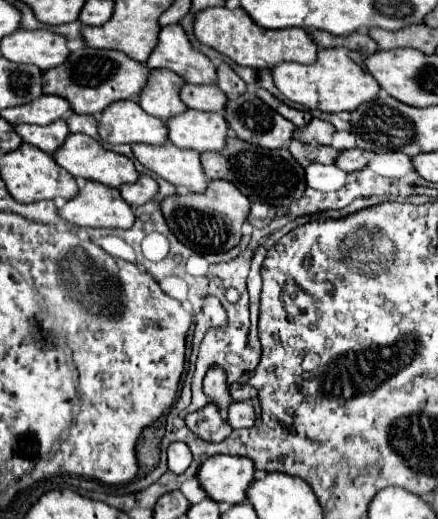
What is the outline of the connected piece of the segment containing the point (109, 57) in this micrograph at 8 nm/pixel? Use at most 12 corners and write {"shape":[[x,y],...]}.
{"shape":[[85,47],[43,73],[75,113],[137,99],[155,69]]}

